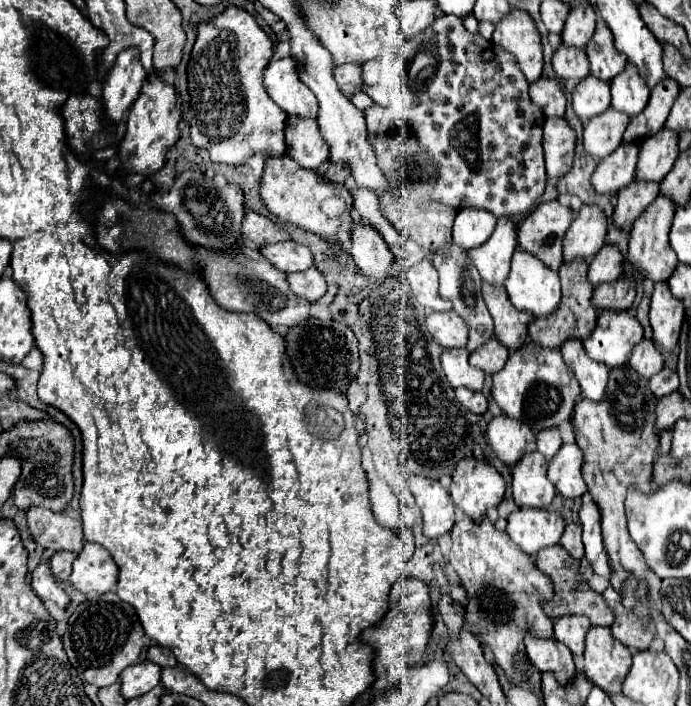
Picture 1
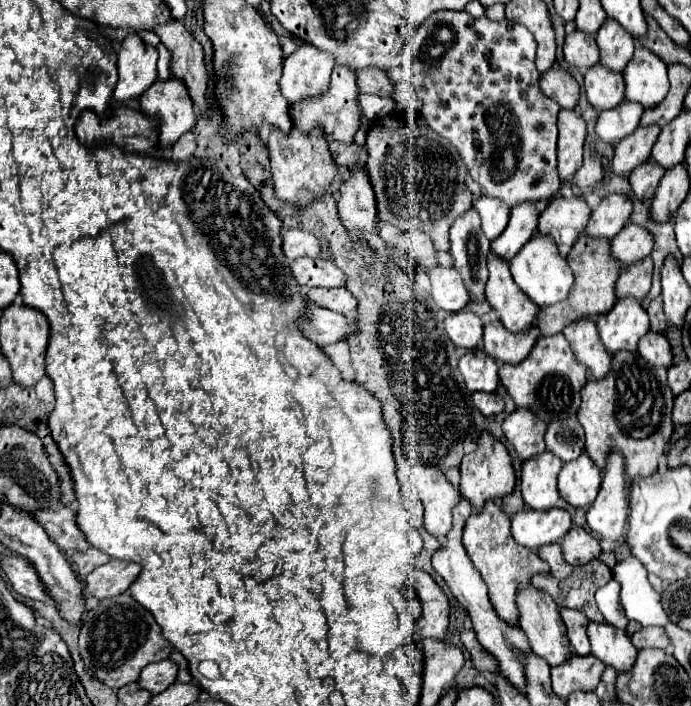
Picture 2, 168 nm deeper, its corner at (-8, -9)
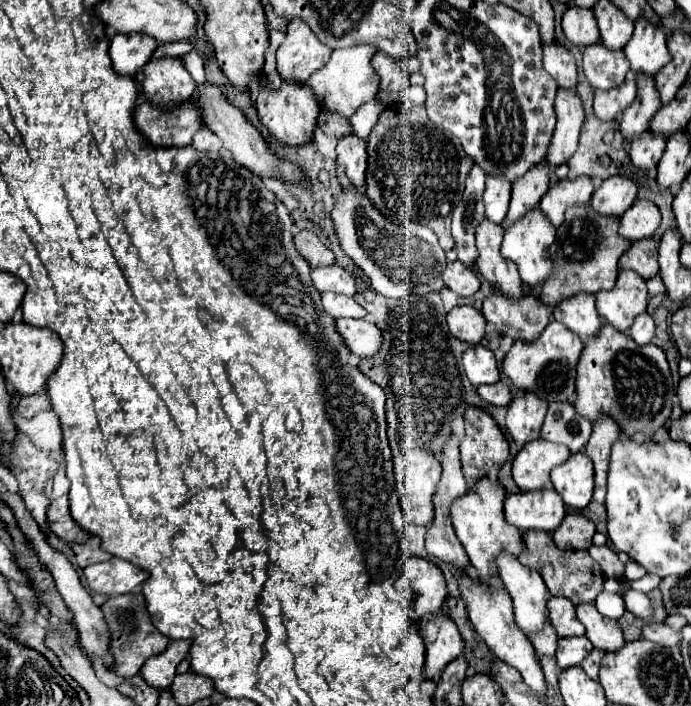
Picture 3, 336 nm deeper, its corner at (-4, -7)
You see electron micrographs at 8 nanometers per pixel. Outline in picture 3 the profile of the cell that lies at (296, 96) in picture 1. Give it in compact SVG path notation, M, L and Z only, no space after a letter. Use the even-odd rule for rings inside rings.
M294 18L288 24L286 40L276 50L278 74L288 82L306 82L328 62L330 52L332 50L316 38L302 18Z

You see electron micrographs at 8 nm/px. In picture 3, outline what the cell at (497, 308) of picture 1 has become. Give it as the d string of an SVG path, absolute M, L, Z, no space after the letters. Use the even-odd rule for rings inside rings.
M484 218L476 226L476 248L478 248L476 266L478 272L488 282L492 282L492 286L498 292L508 294L510 298L520 298L524 294L524 284L520 280L514 262L506 260L500 252L502 236L504 236L502 224L494 224L488 218Z

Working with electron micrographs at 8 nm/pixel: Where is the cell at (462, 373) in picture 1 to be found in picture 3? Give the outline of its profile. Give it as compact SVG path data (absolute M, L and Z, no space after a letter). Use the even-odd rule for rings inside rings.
M482 344L468 348L468 350L464 352L462 364L464 364L464 370L466 370L468 380L470 380L474 386L494 384L494 382L500 380L500 370L498 370L494 352L488 350L488 348L482 346Z

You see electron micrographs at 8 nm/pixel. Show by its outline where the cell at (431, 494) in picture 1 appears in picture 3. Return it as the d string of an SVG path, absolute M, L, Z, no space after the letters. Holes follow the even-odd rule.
M414 448L404 452L404 494L412 504L410 520L418 526L432 522L432 496L442 474L440 462L428 450Z

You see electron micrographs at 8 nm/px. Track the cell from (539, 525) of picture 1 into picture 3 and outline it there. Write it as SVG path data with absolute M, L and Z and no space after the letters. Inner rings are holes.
M546 488L546 490L532 490L532 492L518 492L518 494L508 494L506 502L504 502L504 516L510 524L514 524L518 530L544 530L544 532L552 532L556 530L556 526L562 522L562 518L566 516L566 508L564 502L560 498L560 494L554 488Z

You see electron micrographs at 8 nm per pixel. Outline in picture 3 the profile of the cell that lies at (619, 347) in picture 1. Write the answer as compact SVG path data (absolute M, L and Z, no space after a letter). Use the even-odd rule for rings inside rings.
M620 270L614 288L596 294L596 308L604 322L628 334L634 318L646 312L648 290L646 282L634 270Z

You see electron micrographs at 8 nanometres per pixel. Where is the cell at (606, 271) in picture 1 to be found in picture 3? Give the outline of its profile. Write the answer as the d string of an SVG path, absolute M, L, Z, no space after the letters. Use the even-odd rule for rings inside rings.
M636 200L620 220L620 234L630 242L648 238L660 226L660 210L650 200Z

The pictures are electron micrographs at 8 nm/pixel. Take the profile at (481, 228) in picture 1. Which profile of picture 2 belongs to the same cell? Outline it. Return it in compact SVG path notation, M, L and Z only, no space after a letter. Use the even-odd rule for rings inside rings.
M480 198L474 200L474 210L480 216L482 222L482 232L486 234L488 240L496 240L510 218L510 210L504 208L504 204L500 204L500 200L492 200L492 198Z

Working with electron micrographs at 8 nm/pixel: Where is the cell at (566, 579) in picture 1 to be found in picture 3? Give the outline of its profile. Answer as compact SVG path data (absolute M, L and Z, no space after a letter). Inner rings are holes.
M526 530L522 534L524 540L524 552L518 556L518 560L540 572L542 580L548 586L548 592L552 596L564 596L568 598L572 604L580 604L580 602L594 602L596 596L602 592L602 584L604 584L604 574L600 570L600 566L590 558L590 554L586 550L580 552L568 552L568 550L560 550L550 534L542 532L542 530Z

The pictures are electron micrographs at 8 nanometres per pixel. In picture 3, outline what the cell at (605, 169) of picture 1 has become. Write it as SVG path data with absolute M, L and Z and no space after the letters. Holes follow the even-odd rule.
M638 72L634 76L638 84L638 94L636 94L636 100L628 106L628 110L624 110L624 116L620 120L620 130L626 140L632 140L640 132L648 130L652 116L662 106L654 78L644 72L642 74Z

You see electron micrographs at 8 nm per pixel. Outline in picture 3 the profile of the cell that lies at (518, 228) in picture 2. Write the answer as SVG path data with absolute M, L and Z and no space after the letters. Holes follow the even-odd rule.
M544 160L534 164L532 170L528 170L522 178L518 178L512 184L510 210L502 226L506 228L508 222L512 222L514 218L522 218L532 206L540 202L540 198L546 194L548 188L550 188L550 164Z

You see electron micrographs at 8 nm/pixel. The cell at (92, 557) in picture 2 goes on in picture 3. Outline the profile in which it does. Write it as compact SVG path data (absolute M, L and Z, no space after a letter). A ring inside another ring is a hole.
M92 536L88 542L72 544L72 550L76 554L76 562L80 568L86 568L88 564L96 564L96 562L104 562L104 560L112 558L112 554L108 554L106 550L100 548L100 538L96 538L96 536Z

